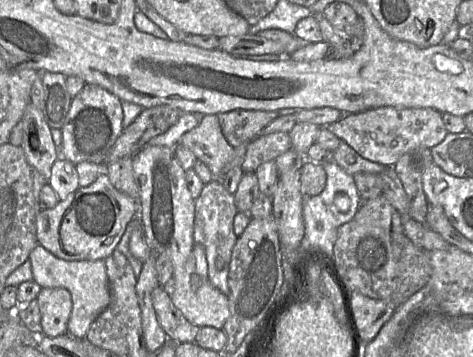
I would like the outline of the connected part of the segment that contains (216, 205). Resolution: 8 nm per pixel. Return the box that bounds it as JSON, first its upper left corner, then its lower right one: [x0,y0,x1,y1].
[193,179,237,295]

